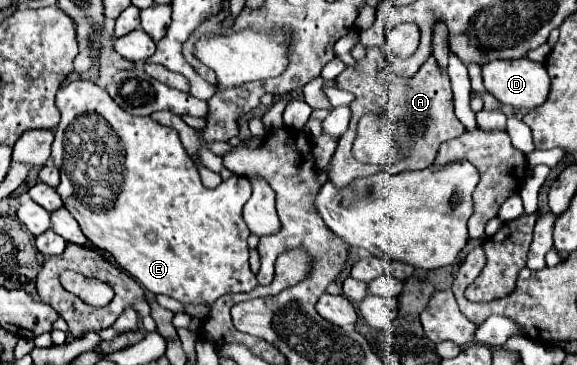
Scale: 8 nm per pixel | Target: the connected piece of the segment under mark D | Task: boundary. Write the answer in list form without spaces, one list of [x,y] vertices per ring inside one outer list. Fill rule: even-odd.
[[[527,57],[523,59],[515,59],[515,61],[489,61],[481,67],[483,71],[483,85],[485,89],[495,95],[501,103],[515,107],[517,111],[531,111],[535,107],[539,107],[541,103],[545,103],[547,95],[549,95],[549,75],[543,63],[531,61]]]

